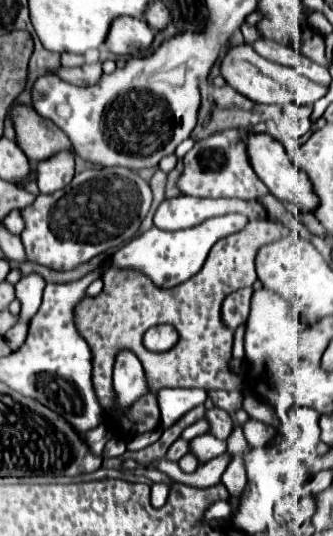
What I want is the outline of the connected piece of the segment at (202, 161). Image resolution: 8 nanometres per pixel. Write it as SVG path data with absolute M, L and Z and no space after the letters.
M227 129L217 135L211 135L207 139L201 139L195 143L195 147L183 157L185 171L179 179L179 189L185 195L193 197L239 197L239 199L259 199L267 193L267 187L263 181L255 175L247 153L243 135L237 129Z

